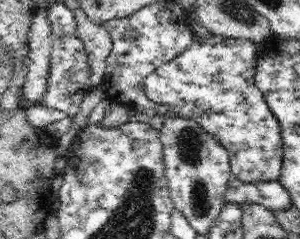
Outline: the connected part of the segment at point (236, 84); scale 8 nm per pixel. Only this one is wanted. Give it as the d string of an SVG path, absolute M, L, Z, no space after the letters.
M210 35L193 40L181 55L143 80L150 101L169 106L167 116L195 120L229 152L231 172L246 184L278 181L283 162L279 120L255 85L256 47L250 39Z

